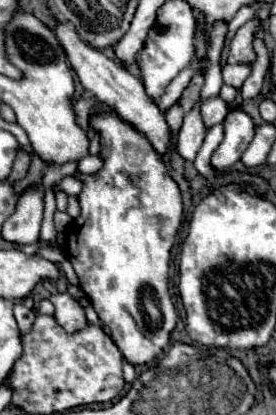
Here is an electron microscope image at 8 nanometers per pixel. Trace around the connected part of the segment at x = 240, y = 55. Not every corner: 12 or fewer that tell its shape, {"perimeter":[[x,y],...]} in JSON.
{"perimeter":[[257,20],[243,24],[231,40],[229,64],[253,62]]}

